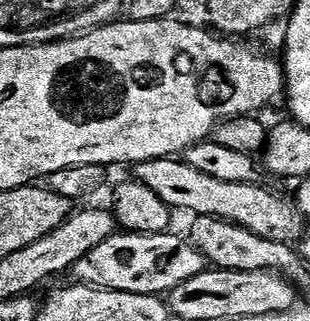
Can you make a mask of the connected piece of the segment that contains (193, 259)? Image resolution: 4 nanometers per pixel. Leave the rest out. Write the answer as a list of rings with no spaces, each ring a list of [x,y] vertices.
[[[120,231],[101,246],[93,246],[69,269],[70,275],[79,279],[78,283],[109,292],[128,292],[129,294],[141,294],[142,296],[159,296],[177,287],[181,282],[201,274],[205,270],[205,261],[201,253],[188,243],[186,239],[178,240],[167,232],[128,232]]]

